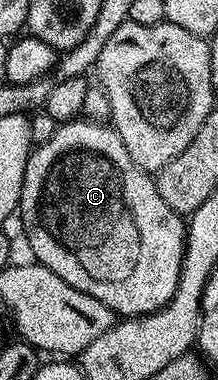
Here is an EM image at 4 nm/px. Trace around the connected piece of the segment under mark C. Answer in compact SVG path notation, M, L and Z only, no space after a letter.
M77 119L75 121L65 121L57 124L56 130L50 139L37 144L28 155L26 171L24 172L24 182L20 192L20 204L18 206L18 218L24 224L24 233L28 236L28 245L32 248L32 253L39 264L44 265L58 279L66 279L70 287L82 291L86 295L94 295L106 307L110 307L113 314L121 318L143 317L146 313L158 311L163 305L168 305L172 301L174 291L180 286L180 273L182 272L182 259L184 258L184 239L186 236L186 221L183 216L175 213L159 194L153 174L147 169L138 167L134 159L130 159L130 151L126 151L126 143L116 134L115 128L111 124L90 121L87 119Z

